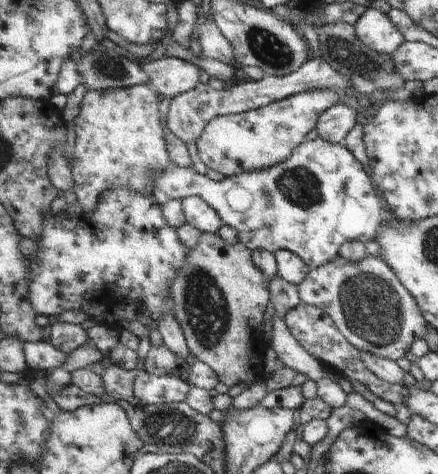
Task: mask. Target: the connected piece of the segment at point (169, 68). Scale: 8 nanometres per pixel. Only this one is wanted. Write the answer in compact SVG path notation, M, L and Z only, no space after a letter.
M159 59L159 61L145 61L139 63L141 69L147 73L151 87L155 87L165 99L175 99L197 89L201 83L201 69L183 59Z

